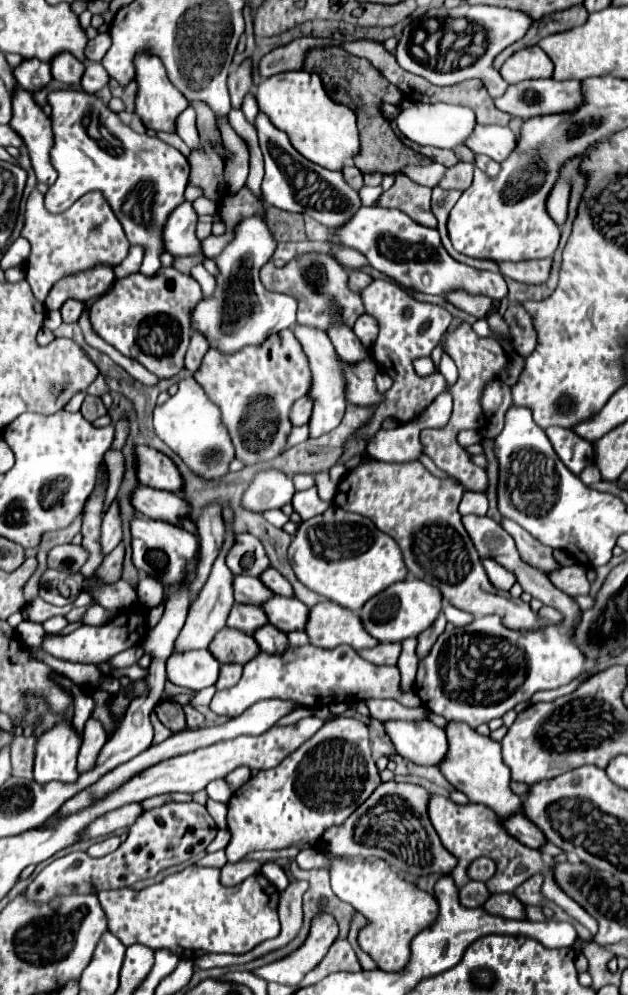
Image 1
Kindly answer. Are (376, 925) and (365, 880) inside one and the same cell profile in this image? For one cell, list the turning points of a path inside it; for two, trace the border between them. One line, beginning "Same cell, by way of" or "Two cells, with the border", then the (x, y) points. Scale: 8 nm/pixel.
Same cell, by way of (377, 903)

